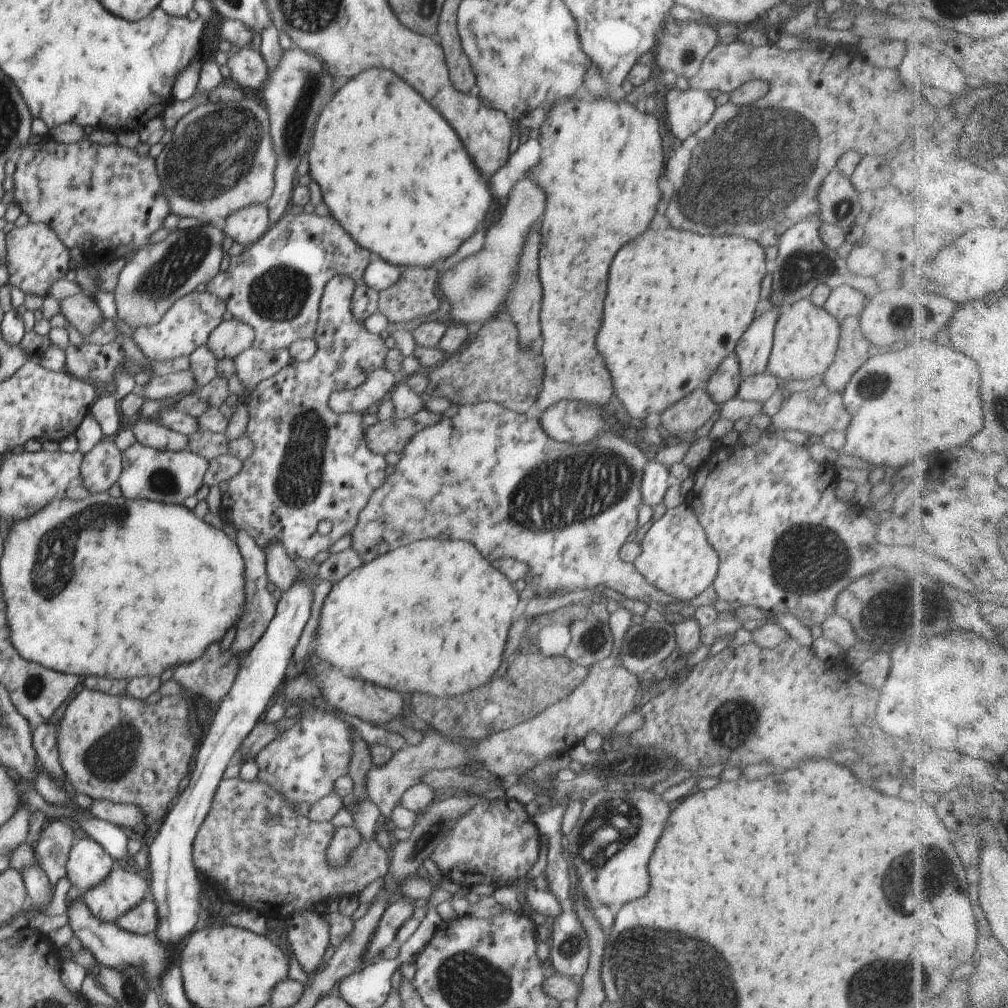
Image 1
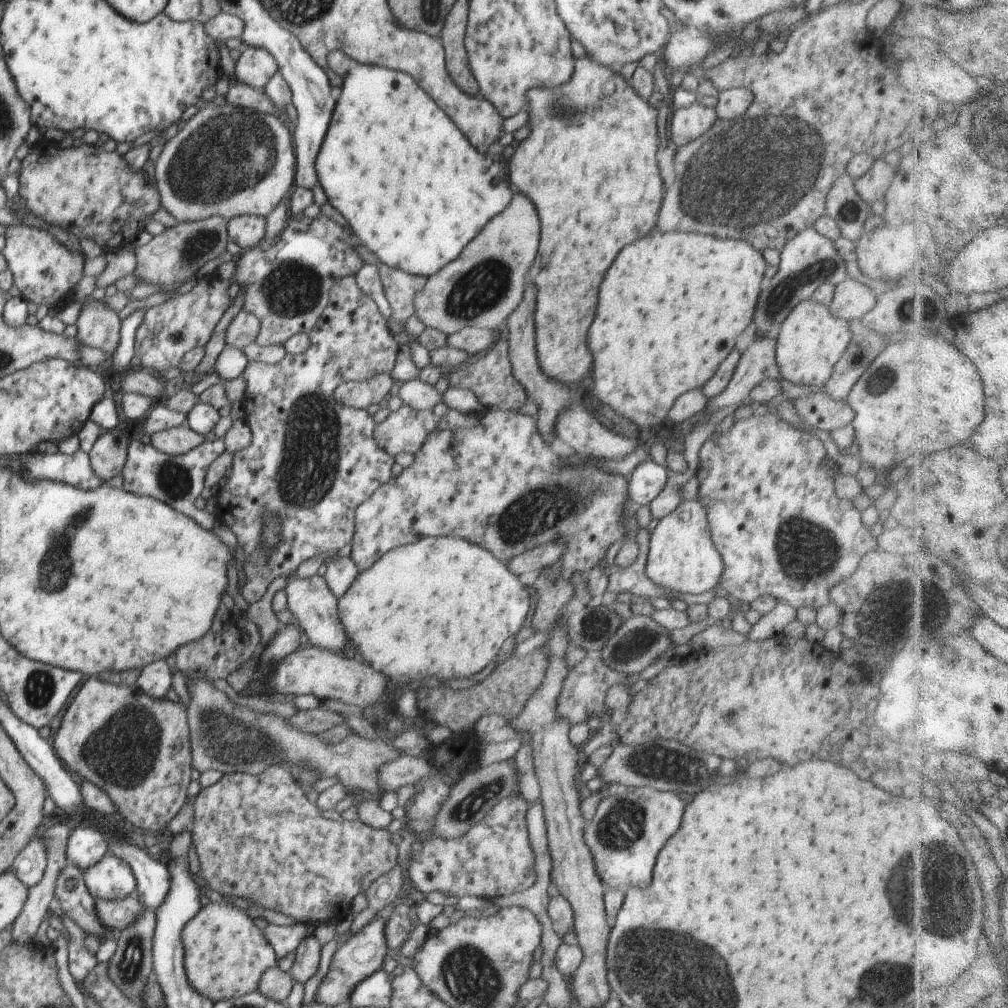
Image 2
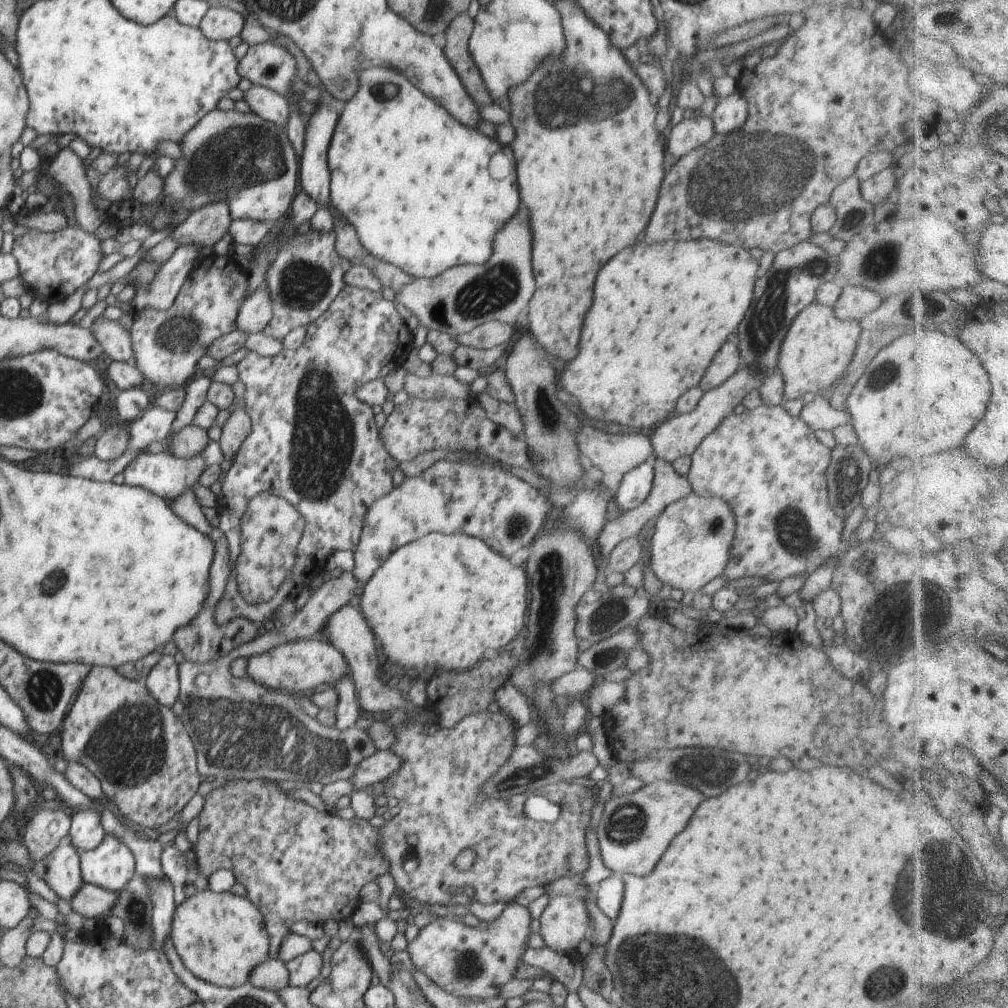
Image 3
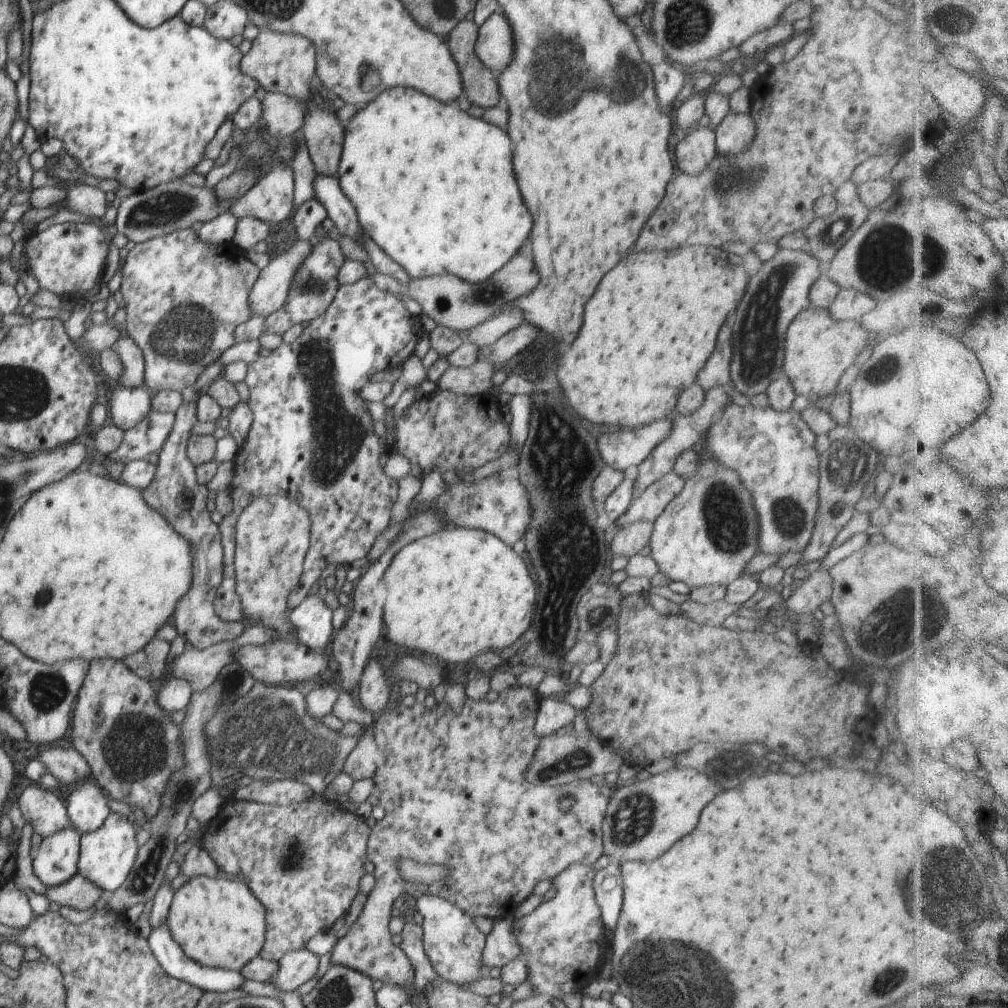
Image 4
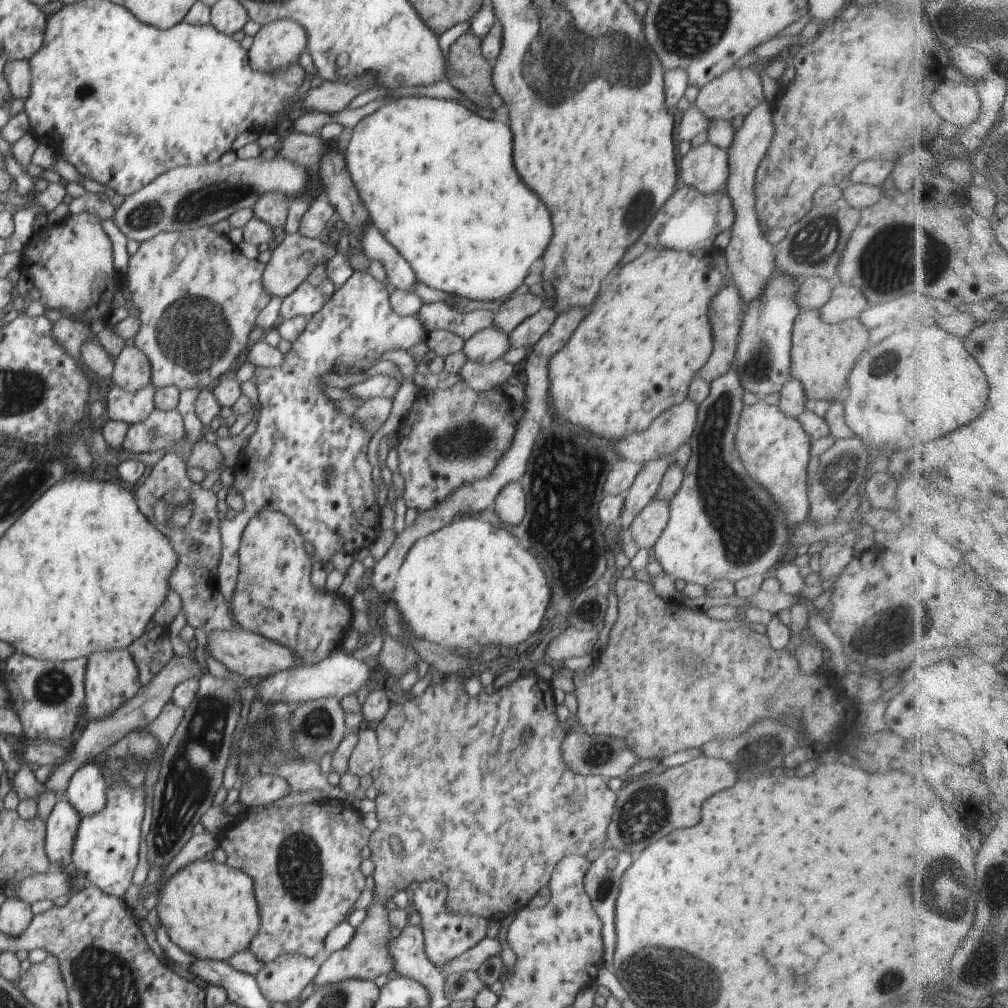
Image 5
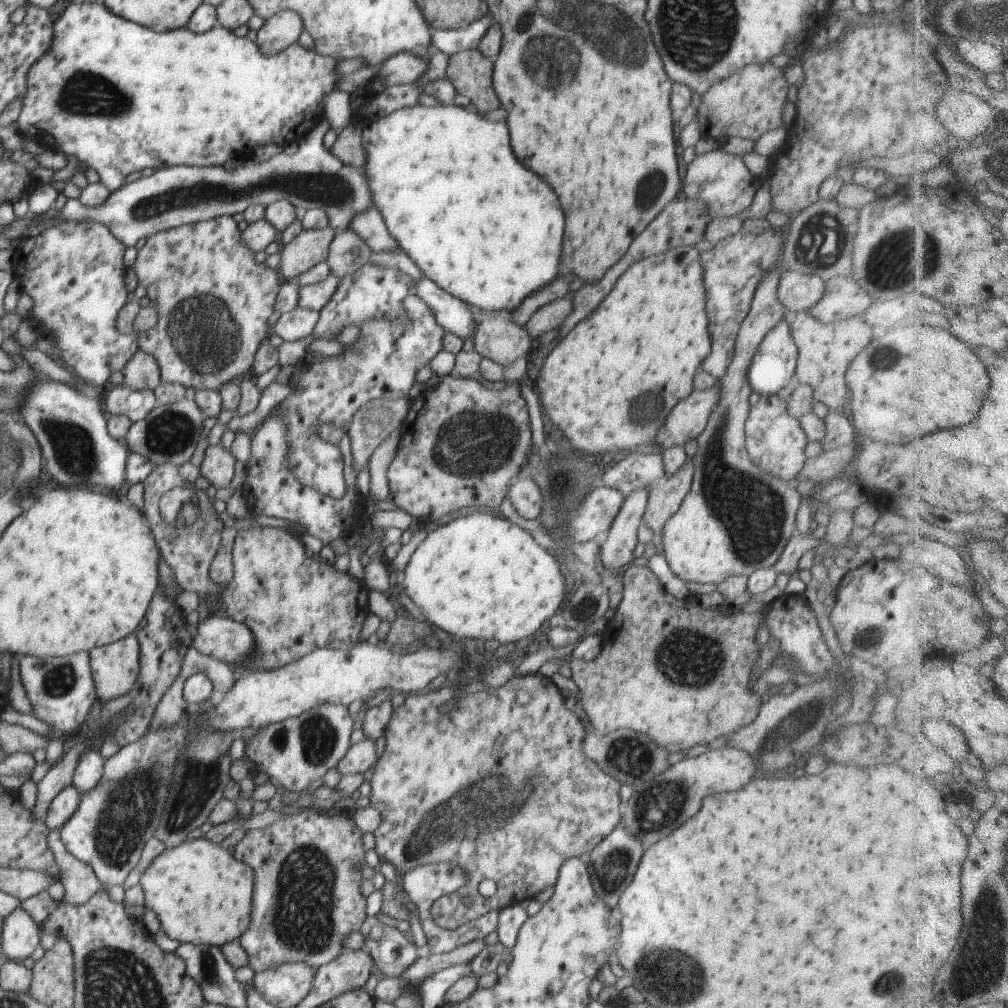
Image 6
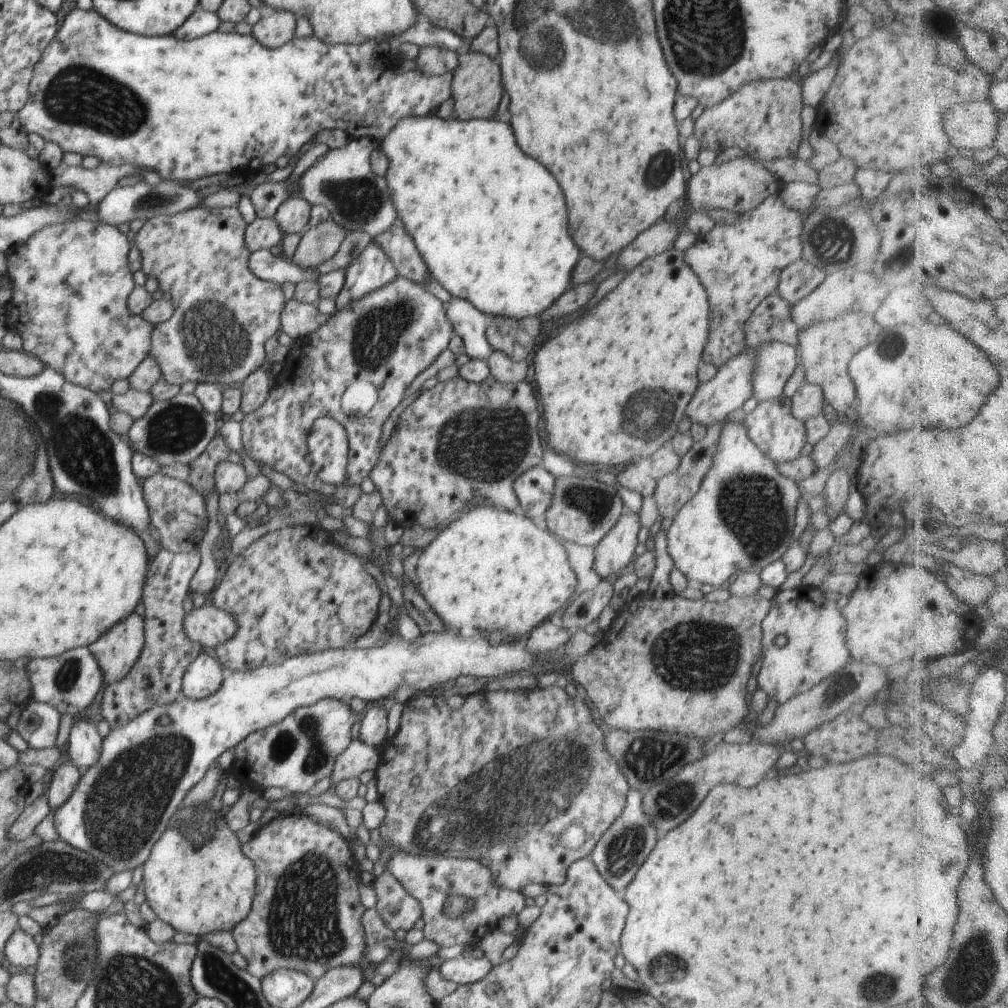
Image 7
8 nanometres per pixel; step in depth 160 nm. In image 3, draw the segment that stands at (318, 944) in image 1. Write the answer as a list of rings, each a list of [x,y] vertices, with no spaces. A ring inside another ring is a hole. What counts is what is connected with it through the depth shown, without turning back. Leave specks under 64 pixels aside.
[[[312,948],[308,952],[285,963],[289,970],[290,987],[306,987],[314,978],[320,978],[322,970],[322,955],[320,948]]]

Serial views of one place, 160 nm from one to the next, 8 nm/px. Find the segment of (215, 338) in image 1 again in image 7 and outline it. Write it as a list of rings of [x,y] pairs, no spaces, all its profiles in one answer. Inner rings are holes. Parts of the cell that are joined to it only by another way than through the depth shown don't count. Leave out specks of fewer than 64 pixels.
[[[331,218],[302,232],[290,260],[302,268],[318,267],[344,247],[347,230]]]

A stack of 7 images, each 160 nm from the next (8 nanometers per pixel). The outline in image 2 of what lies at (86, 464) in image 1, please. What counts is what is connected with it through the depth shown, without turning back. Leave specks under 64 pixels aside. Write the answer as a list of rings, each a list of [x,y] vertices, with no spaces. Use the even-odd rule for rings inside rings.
[[[120,429],[104,431],[89,452],[92,470],[108,483],[110,478],[121,474],[127,459],[128,436]]]

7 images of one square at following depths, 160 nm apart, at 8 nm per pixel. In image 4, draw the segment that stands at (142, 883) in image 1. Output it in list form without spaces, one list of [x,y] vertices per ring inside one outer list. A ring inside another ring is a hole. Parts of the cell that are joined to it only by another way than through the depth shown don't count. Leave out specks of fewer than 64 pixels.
[[[110,813],[104,824],[94,832],[83,834],[80,839],[77,872],[104,890],[105,895],[120,888],[134,866],[138,844],[136,832],[122,816]]]

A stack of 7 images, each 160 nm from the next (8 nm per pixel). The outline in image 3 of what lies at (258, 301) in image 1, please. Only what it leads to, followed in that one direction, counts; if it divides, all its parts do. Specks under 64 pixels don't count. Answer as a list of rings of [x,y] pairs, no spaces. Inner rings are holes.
[[[306,227],[304,233],[301,230],[292,234],[292,238],[288,238],[288,242],[284,242],[284,246],[280,246],[276,259],[267,270],[266,282],[271,296],[273,315],[271,321],[264,327],[263,333],[266,336],[282,341],[291,330],[308,326],[328,310],[334,298],[345,287],[345,274],[352,264],[336,252],[336,239],[334,229],[328,232],[318,232]]]

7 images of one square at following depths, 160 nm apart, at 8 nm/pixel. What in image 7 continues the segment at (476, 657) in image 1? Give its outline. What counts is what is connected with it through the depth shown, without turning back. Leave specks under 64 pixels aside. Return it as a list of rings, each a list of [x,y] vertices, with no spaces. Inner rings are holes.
[[[490,504],[472,507],[449,523],[420,553],[415,576],[426,604],[450,630],[476,628],[484,635],[498,630],[506,639],[514,640],[560,610],[574,594],[577,584],[564,548],[549,530],[538,528],[526,515],[511,514],[507,509]]]

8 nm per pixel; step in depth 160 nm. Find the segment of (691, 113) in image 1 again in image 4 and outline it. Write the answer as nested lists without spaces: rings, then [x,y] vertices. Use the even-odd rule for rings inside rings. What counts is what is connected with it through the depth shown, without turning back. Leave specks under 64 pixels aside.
[[[696,126],[685,133],[685,138],[676,144],[676,164],[682,173],[698,174],[704,167],[713,161],[717,153],[715,145],[715,130],[710,126]]]

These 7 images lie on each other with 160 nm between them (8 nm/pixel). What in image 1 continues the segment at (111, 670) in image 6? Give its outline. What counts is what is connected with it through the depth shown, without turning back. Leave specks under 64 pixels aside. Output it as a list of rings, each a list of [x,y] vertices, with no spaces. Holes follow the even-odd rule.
[[[84,688],[67,706],[57,736],[59,761],[73,793],[86,794],[94,801],[130,803],[145,812],[147,824],[164,817],[178,796],[180,780],[190,774],[194,760],[194,734],[188,716],[192,706],[180,694],[162,697],[154,704],[132,697],[108,696]]]

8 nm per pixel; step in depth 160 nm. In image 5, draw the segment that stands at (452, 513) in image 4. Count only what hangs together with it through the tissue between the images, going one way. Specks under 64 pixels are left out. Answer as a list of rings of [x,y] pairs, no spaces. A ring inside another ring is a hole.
[[[521,481],[506,484],[494,501],[494,512],[508,527],[517,527],[524,520],[525,508],[526,497]]]

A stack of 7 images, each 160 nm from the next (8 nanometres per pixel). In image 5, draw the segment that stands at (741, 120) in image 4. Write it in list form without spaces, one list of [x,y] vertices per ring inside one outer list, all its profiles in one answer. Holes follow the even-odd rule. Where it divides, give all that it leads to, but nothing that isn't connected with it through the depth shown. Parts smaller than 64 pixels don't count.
[[[764,100],[756,105],[745,117],[742,126],[734,130],[732,144],[726,152],[729,156],[729,173],[726,192],[733,204],[735,221],[731,228],[731,240],[724,249],[725,260],[734,284],[740,289],[748,304],[755,299],[765,287],[769,276],[774,272],[775,256],[772,255],[774,244],[765,236],[765,230],[759,226],[755,211],[755,174],[757,166],[770,148],[775,126],[772,126],[770,104]]]

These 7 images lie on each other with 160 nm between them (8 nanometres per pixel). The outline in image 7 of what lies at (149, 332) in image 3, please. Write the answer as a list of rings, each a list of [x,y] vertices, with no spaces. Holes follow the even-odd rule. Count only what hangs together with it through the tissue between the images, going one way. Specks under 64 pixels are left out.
[[[198,206],[195,209],[173,214],[172,216],[157,216],[147,220],[141,229],[136,233],[136,246],[142,256],[141,270],[147,278],[159,280],[159,287],[172,294],[173,313],[163,323],[158,323],[151,334],[151,349],[149,355],[156,359],[160,365],[163,379],[168,384],[182,385],[192,381],[196,383],[214,383],[223,389],[232,386],[240,386],[243,380],[252,374],[256,369],[265,367],[265,342],[280,332],[280,314],[284,310],[284,294],[281,285],[272,281],[260,280],[249,269],[249,248],[245,243],[245,228],[247,222],[242,219],[242,213],[236,207],[210,208]]]

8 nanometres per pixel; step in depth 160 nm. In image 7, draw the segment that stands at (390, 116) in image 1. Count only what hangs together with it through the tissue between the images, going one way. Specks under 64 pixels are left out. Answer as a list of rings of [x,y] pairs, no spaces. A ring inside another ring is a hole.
[[[410,115],[401,118],[378,144],[389,162],[384,178],[392,193],[398,222],[413,238],[430,276],[436,278],[452,297],[468,300],[490,317],[500,315],[522,320],[538,316],[570,288],[572,268],[578,262],[580,252],[568,236],[568,214],[562,188],[542,164],[522,154],[512,136],[510,124],[492,118]]]

